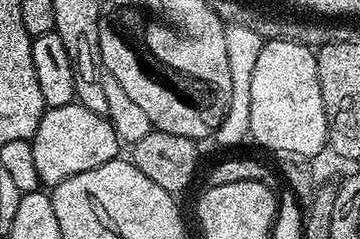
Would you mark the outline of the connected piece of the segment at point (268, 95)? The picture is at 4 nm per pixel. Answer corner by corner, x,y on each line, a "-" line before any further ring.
267,40
258,53
258,61
254,64
254,78
250,80
250,139
258,146
265,147
268,151
288,151
292,157
312,157
320,150
328,147
328,122
326,121
326,109
322,105
322,89
318,85
318,65
316,64
316,51
302,44
294,44
290,41

